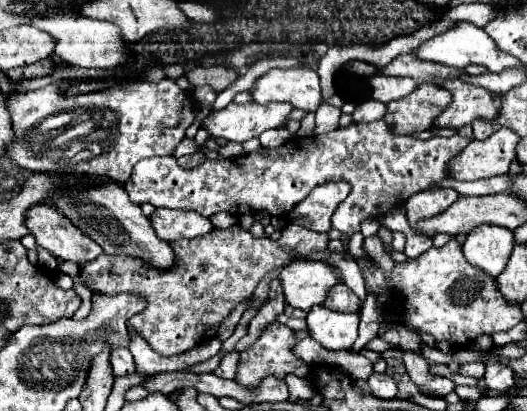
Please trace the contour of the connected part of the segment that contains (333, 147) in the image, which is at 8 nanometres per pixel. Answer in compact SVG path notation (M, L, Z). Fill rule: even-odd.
M378 122L350 124L326 134L300 138L294 136L278 148L264 148L232 160L206 160L204 164L186 170L180 168L174 156L154 156L140 160L128 182L124 184L134 204L152 204L156 208L194 210L204 216L230 212L244 216L252 212L268 212L270 216L288 214L317 185L328 180L344 180L350 184L350 194L334 216L332 228L346 236L360 232L360 224L368 218L382 218L388 210L400 206L410 194L436 188L448 180L448 164L456 158L470 140L460 134L452 138L432 136L420 140L416 136L394 136L388 126Z

